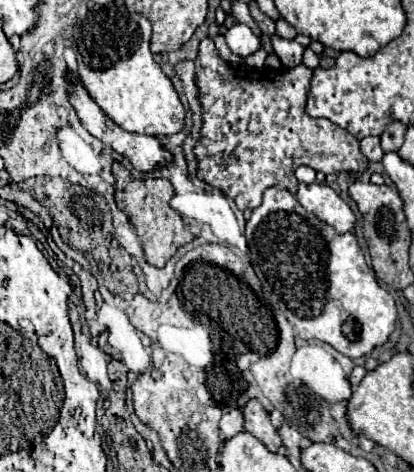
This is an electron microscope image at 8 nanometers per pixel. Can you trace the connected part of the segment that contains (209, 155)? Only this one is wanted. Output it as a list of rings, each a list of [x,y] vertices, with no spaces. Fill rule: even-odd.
[[[212,39],[200,43],[196,75],[204,125],[202,141],[194,147],[198,175],[208,185],[232,197],[240,211],[256,209],[262,193],[272,185],[284,187],[294,195],[298,189],[294,171],[300,165],[308,165],[326,175],[340,171],[356,173],[368,167],[368,159],[362,155],[356,137],[328,119],[314,119],[306,113],[312,73],[306,65],[288,71],[268,71],[266,87],[264,73],[256,69],[234,69],[218,55]],[[252,125],[258,125],[258,131]]]

